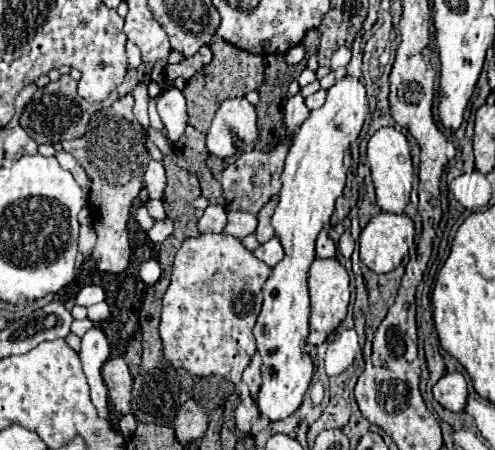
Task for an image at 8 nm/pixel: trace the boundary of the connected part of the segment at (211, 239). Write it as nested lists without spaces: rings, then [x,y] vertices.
[[[206,233],[206,235],[198,235],[198,237],[190,237],[182,243],[182,247],[178,249],[176,253],[176,259],[174,259],[174,271],[172,271],[172,279],[170,279],[170,287],[164,295],[164,307],[162,307],[162,323],[160,323],[160,337],[164,341],[164,357],[176,367],[186,367],[192,375],[200,375],[200,377],[206,377],[206,375],[220,375],[220,377],[226,377],[228,381],[232,381],[236,387],[242,383],[242,371],[244,367],[250,363],[250,357],[256,353],[256,343],[254,343],[254,323],[256,323],[256,317],[260,313],[260,305],[262,305],[262,285],[268,281],[272,269],[268,265],[264,265],[264,261],[260,261],[252,251],[248,251],[240,239],[232,237],[232,235],[224,235],[224,233]]]

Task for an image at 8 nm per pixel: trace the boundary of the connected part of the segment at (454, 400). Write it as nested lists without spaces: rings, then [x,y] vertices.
[[[460,371],[446,373],[440,377],[440,381],[432,387],[434,399],[450,411],[462,411],[466,405],[468,389],[466,389],[466,379]]]

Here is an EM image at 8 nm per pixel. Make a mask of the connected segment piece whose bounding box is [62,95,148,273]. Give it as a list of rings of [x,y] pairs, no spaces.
[[[124,95],[116,99],[110,107],[96,111],[90,117],[88,131],[72,141],[64,141],[64,149],[74,155],[74,159],[84,167],[92,181],[90,189],[90,211],[94,229],[98,235],[92,257],[98,269],[104,273],[122,273],[130,263],[130,243],[126,233],[126,223],[130,219],[130,207],[134,197],[138,197],[148,165],[146,135],[140,121],[132,113],[134,97]]]

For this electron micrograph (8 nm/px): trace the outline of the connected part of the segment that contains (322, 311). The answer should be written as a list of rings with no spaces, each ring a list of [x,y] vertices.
[[[316,259],[310,267],[308,289],[310,289],[312,311],[310,311],[310,335],[306,341],[308,341],[308,345],[322,345],[326,341],[326,337],[346,317],[348,299],[350,299],[350,277],[348,277],[346,269],[338,263],[338,259]]]

